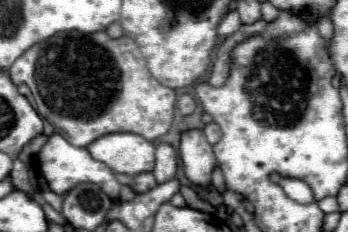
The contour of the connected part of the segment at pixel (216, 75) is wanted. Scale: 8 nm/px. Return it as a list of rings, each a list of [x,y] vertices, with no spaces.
[[[258,20],[258,22],[250,24],[250,26],[240,26],[240,30],[236,30],[230,38],[226,38],[218,46],[216,60],[214,60],[208,84],[222,86],[226,82],[228,70],[230,70],[230,64],[232,64],[232,50],[234,50],[234,46],[238,46],[240,42],[244,42],[244,38],[252,38],[252,34],[260,34],[260,30],[264,30],[264,26],[266,26],[264,20]]]

